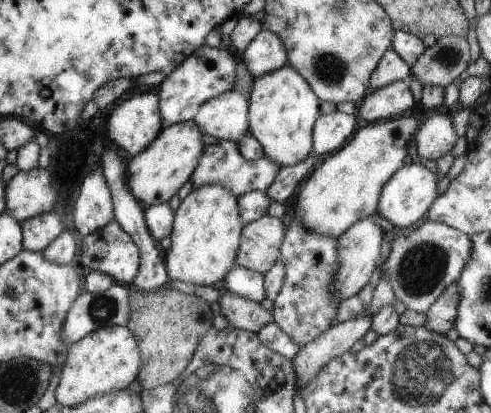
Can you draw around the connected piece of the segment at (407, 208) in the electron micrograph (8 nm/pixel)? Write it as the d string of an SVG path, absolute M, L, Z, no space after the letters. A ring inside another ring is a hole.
M414 160L411 164L404 164L389 177L389 181L381 189L377 203L377 214L385 217L394 228L408 227L423 219L423 215L429 211L433 202L437 199L437 184L440 177L437 177L431 169Z

